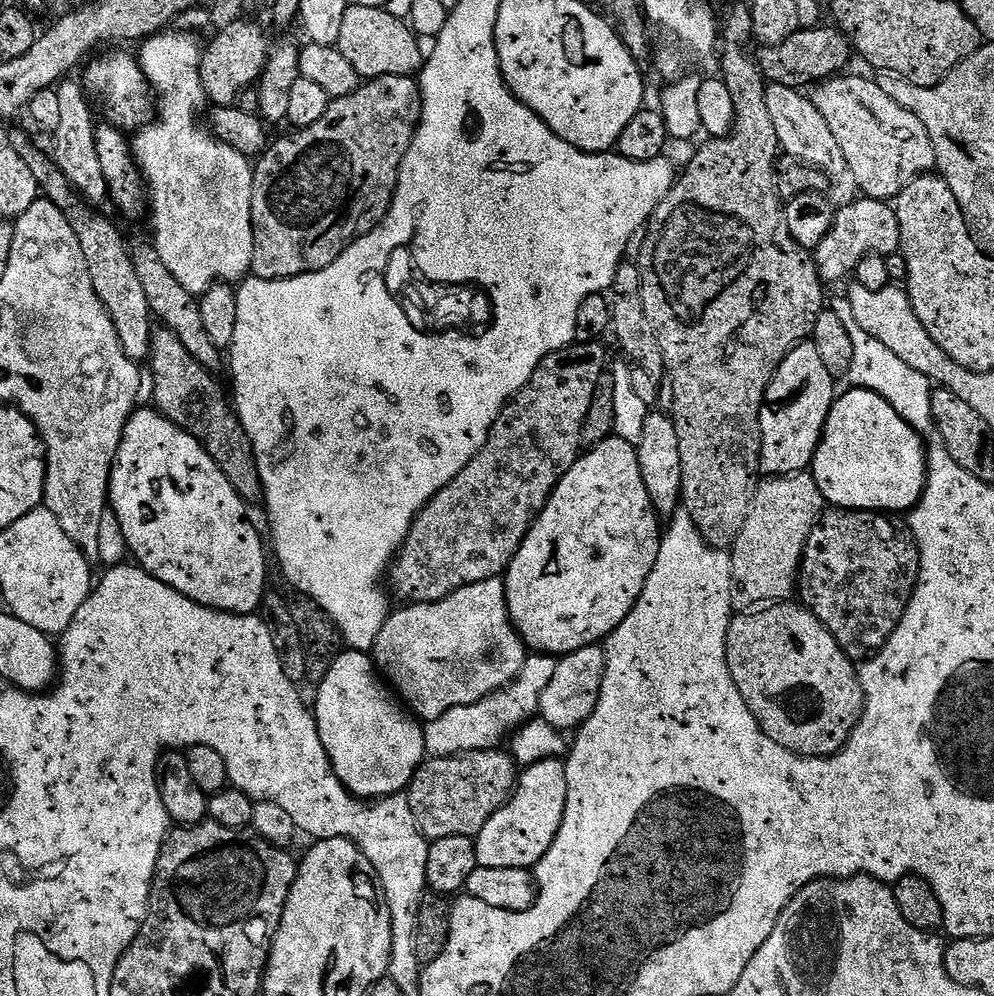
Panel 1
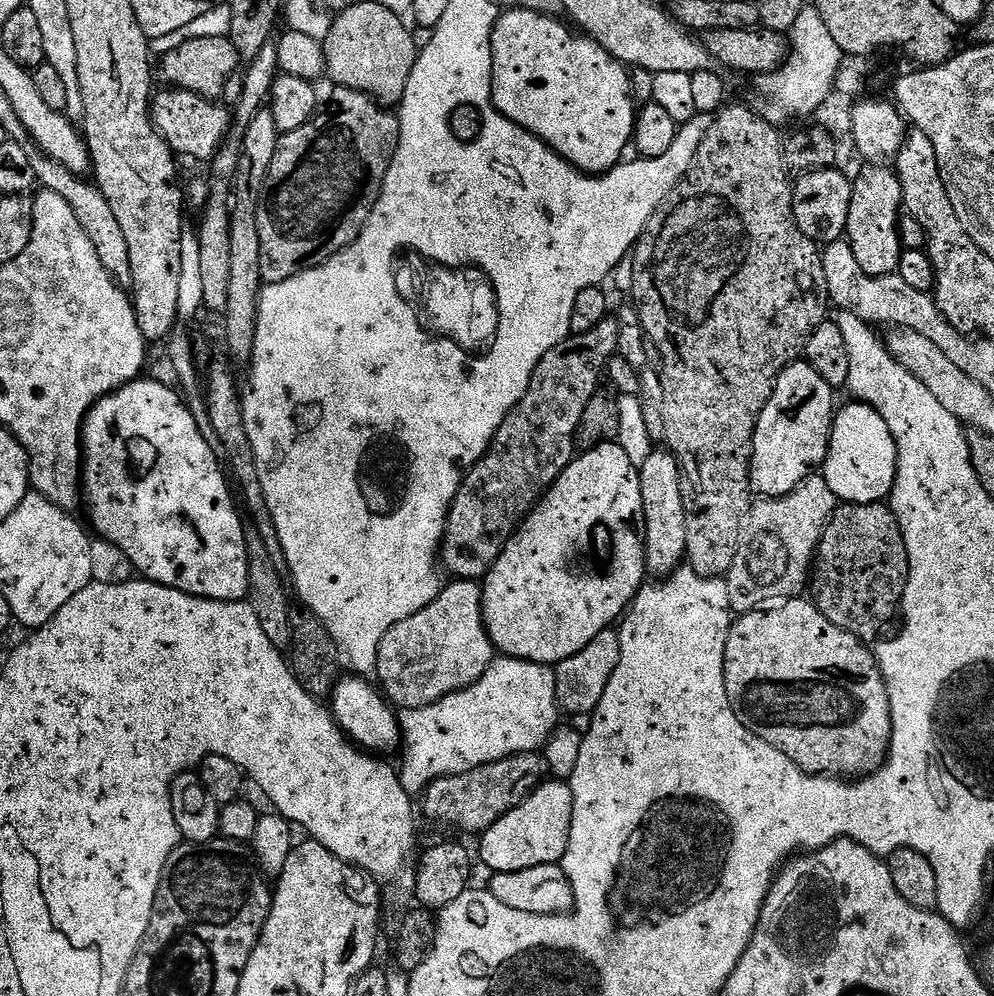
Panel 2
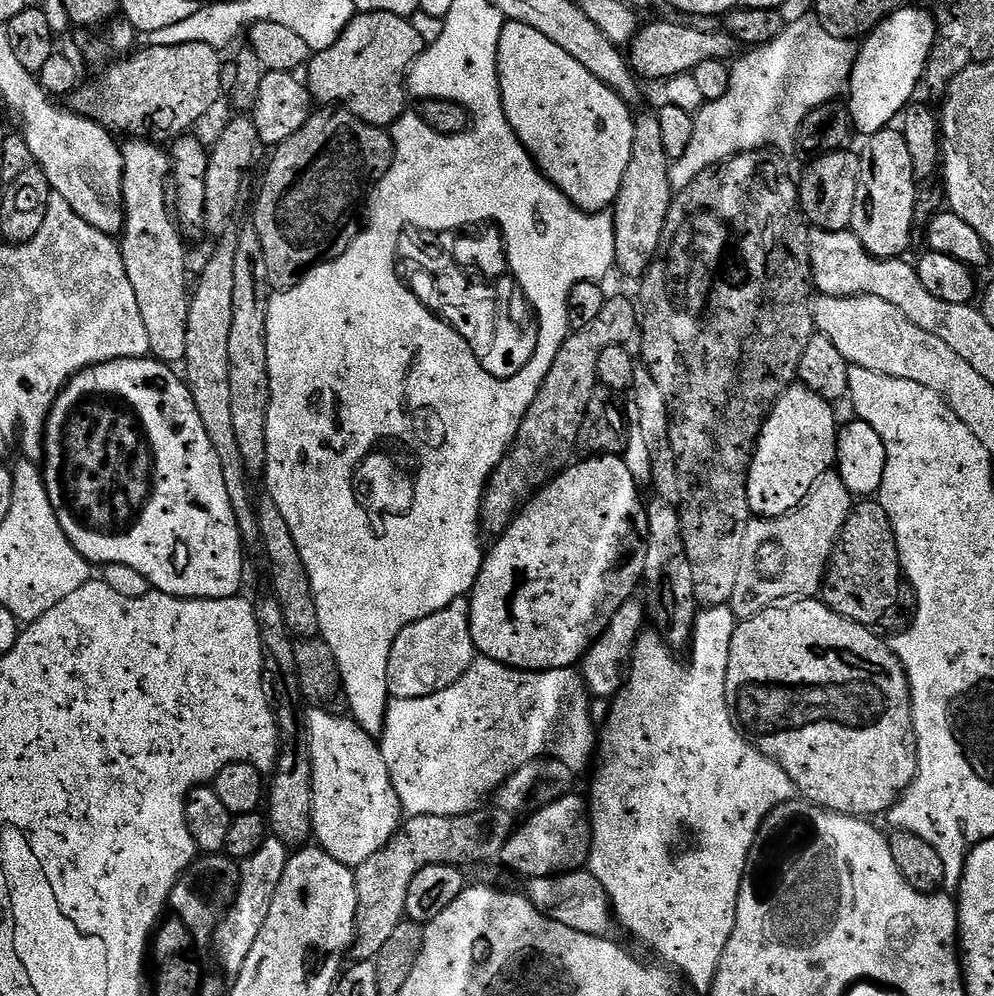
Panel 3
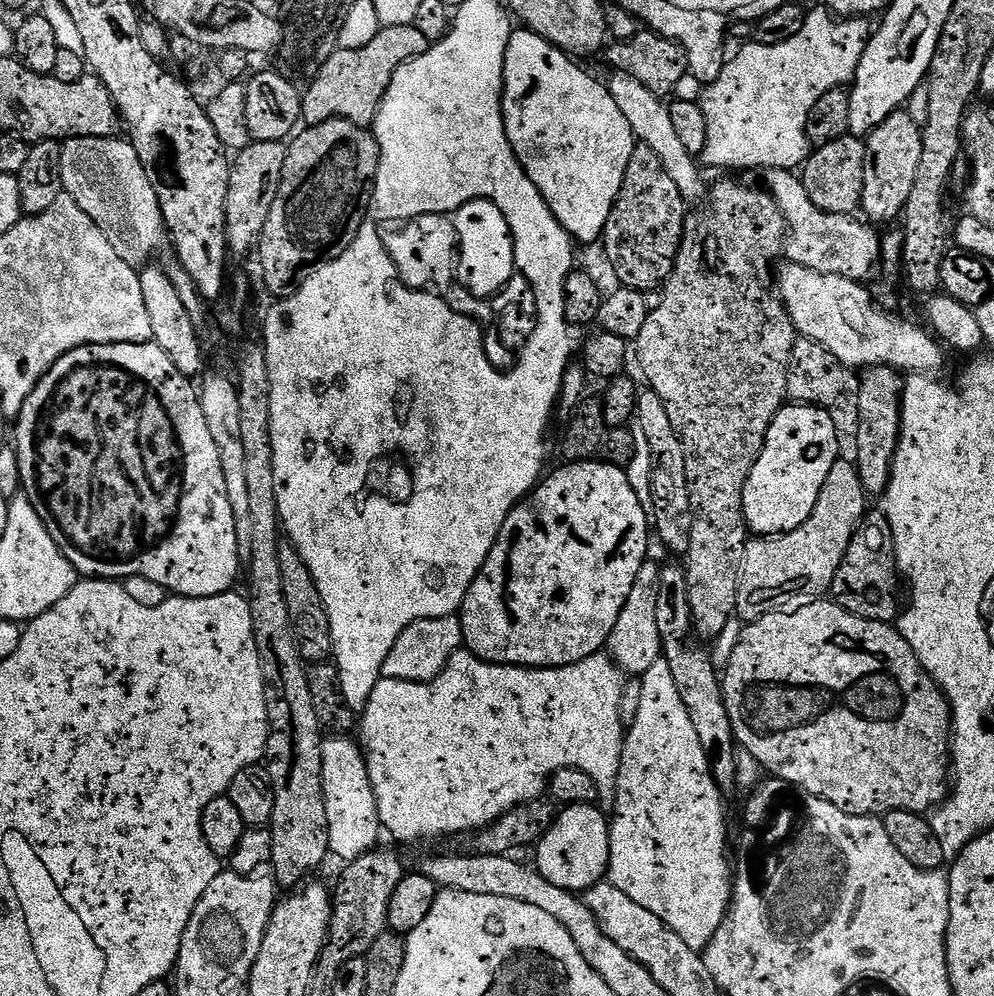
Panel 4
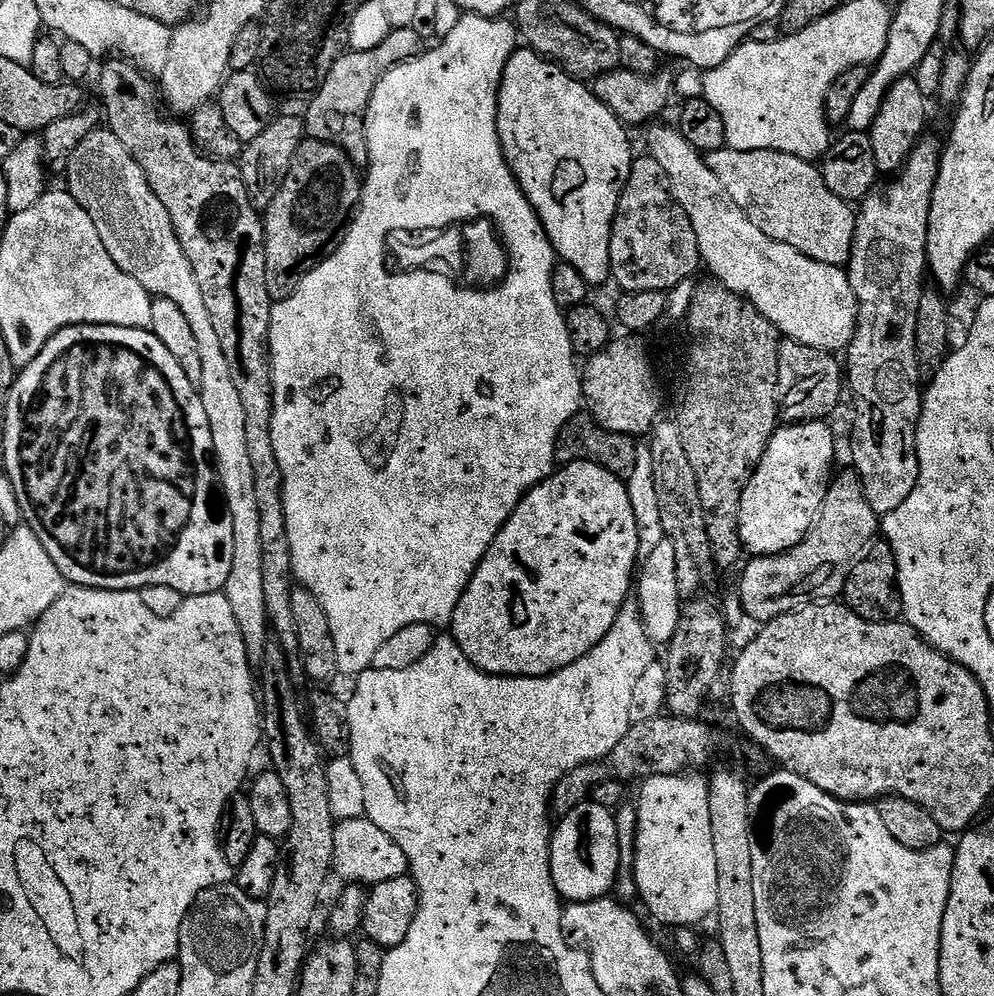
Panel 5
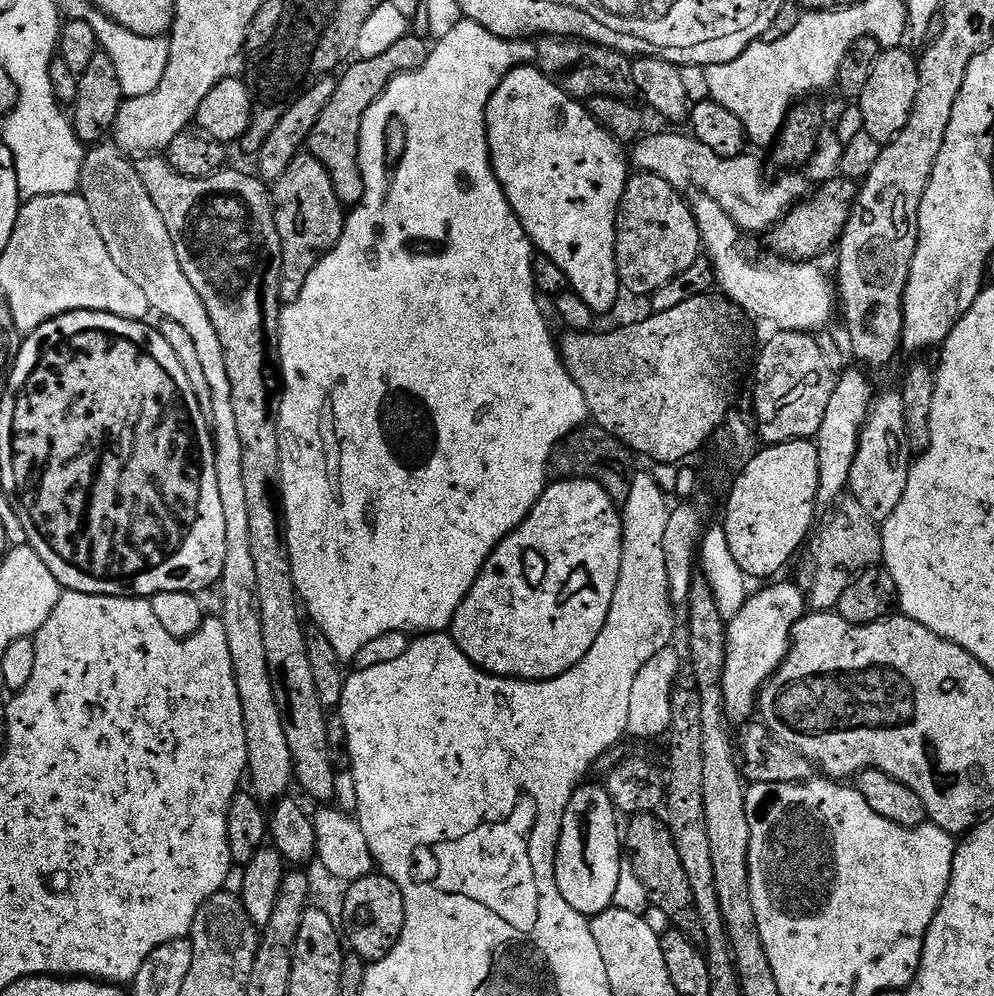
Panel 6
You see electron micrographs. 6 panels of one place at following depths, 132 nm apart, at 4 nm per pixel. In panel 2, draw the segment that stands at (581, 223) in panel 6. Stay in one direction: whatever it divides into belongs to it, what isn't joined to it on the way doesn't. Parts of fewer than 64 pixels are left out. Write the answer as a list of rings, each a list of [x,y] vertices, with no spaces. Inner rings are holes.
[[[509,8],[501,11],[492,31],[492,101],[499,112],[510,122],[522,126],[527,132],[537,136],[542,143],[550,145],[563,160],[570,162],[578,171],[589,174],[603,174],[610,171],[611,168],[615,168],[625,159],[624,151],[630,148],[634,140],[638,105],[632,97],[630,72],[625,65],[615,60],[602,46],[598,46],[598,42],[588,39],[587,36],[571,27],[568,29],[562,21],[556,19],[560,18],[547,12],[535,12],[525,8]]]

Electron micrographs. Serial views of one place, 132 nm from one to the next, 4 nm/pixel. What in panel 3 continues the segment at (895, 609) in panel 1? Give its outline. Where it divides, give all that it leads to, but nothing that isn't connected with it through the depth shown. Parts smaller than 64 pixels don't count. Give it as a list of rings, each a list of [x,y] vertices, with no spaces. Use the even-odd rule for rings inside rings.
[[[872,498],[853,503],[850,518],[846,518],[846,526],[842,526],[842,534],[828,560],[822,589],[824,603],[854,622],[876,626],[895,606],[900,596],[900,580],[902,584],[900,555],[886,510]]]

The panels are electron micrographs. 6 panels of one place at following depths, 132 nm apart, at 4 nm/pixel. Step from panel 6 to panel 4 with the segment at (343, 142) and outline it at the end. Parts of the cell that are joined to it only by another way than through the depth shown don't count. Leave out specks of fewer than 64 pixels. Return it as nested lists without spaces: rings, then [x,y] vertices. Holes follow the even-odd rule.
[[[410,24],[390,26],[389,28],[381,27],[380,32],[374,34],[374,38],[370,38],[370,42],[366,42],[366,46],[362,46],[358,50],[340,48],[330,58],[326,58],[326,66],[322,66],[322,70],[318,70],[318,74],[307,85],[308,92],[306,88],[303,93],[300,106],[303,123],[311,126],[327,120],[345,120],[359,128],[371,129],[376,123],[380,103],[398,70],[398,66],[402,66],[407,60],[413,60],[426,54],[429,47],[430,43],[425,35],[415,28],[414,24]]]

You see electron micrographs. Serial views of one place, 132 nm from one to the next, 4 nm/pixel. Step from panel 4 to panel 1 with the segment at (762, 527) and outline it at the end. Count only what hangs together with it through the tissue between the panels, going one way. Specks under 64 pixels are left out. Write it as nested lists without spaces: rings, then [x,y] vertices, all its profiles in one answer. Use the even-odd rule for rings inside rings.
[[[799,344],[778,366],[764,395],[760,411],[760,471],[773,476],[789,476],[811,469],[812,460],[824,437],[828,415],[836,401],[837,381],[826,370],[815,344]]]

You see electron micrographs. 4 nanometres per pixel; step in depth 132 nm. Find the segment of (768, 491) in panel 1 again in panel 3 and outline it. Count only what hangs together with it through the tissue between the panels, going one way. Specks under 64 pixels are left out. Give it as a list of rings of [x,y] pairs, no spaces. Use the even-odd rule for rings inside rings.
[[[829,470],[810,486],[810,494],[793,512],[778,518],[753,518],[746,526],[746,538],[742,542],[742,562],[738,566],[738,582],[734,586],[731,610],[737,621],[749,620],[767,608],[781,602],[795,602],[805,598],[816,598],[824,587],[824,575],[828,572],[828,560],[832,556],[834,546],[842,534],[842,526],[846,526],[846,518],[850,518],[854,497],[846,490],[846,482],[842,482],[839,472]]]

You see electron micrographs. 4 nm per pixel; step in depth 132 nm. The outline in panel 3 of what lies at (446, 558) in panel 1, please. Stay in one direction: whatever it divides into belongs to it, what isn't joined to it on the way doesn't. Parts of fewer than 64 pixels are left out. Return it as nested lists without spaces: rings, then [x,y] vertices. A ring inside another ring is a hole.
[[[627,295],[605,299],[598,318],[594,318],[590,326],[572,332],[558,350],[558,358],[554,358],[550,374],[546,374],[534,402],[530,402],[530,410],[526,410],[526,418],[522,418],[515,444],[509,448],[484,487],[480,527],[487,535],[489,532],[492,538],[502,535],[520,509],[559,472],[573,463],[578,452],[578,430],[582,426],[586,406],[590,406],[598,357],[602,350],[619,344],[627,345],[635,332],[637,335],[638,308],[628,299]]]

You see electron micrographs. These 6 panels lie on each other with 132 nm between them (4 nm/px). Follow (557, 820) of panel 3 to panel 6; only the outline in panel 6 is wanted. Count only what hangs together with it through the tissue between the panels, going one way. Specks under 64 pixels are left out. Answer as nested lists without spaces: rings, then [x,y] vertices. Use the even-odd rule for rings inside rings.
[[[584,782],[566,806],[556,847],[556,881],[558,890],[574,910],[589,918],[602,914],[617,903],[620,891],[622,832],[616,829],[618,813],[607,787]]]

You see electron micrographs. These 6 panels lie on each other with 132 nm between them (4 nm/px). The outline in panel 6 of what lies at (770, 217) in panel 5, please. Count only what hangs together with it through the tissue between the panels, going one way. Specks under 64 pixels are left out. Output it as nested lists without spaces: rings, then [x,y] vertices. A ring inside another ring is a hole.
[[[656,132],[653,136],[641,136],[631,149],[630,160],[640,172],[664,178],[679,190],[688,188],[714,198],[714,202],[718,202],[718,206],[730,214],[732,221],[744,234],[764,234],[775,228],[789,208],[799,204],[810,192],[807,178],[796,176],[800,174],[780,174],[773,184],[767,184],[759,162],[751,154],[722,158],[714,154],[714,150],[702,146],[702,142],[698,142],[695,136],[683,136],[680,132]]]

